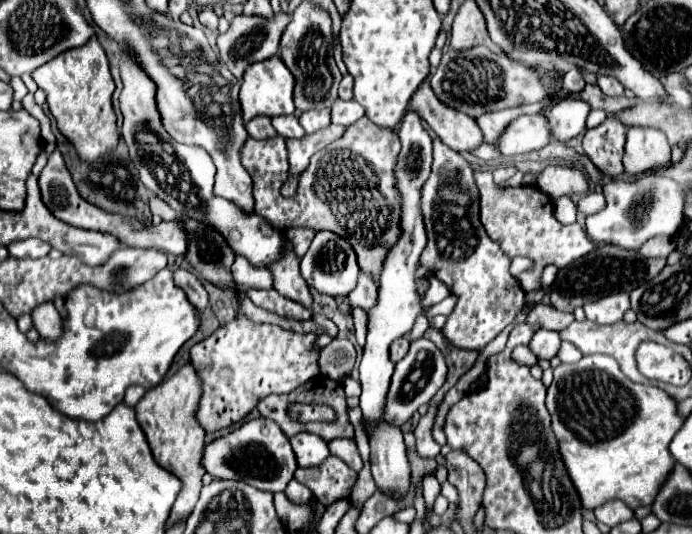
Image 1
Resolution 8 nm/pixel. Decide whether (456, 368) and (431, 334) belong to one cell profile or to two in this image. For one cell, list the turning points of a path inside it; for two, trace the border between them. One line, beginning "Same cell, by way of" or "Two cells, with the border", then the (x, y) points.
Same cell, by way of (457, 367)

